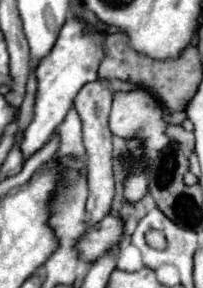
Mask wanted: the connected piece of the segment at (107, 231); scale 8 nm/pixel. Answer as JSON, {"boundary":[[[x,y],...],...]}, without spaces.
{"boundary":[[[106,215],[98,225],[90,227],[86,235],[78,241],[78,251],[82,261],[96,261],[102,253],[108,253],[114,245],[120,243],[124,235],[124,217],[122,215]]]}

